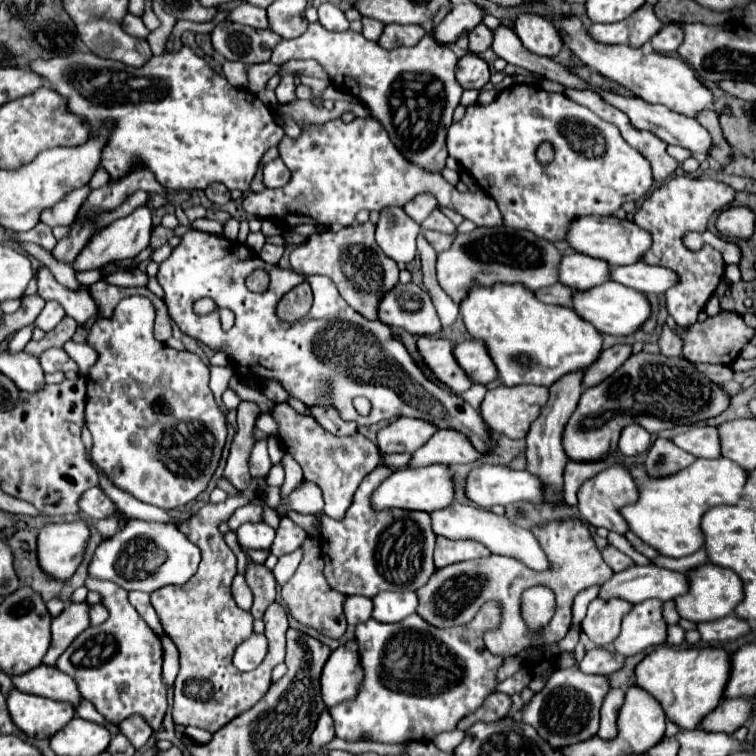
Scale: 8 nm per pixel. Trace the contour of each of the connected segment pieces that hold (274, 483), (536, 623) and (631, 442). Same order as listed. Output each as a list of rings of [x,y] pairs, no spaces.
[[[280,461],[280,463],[272,465],[270,473],[266,475],[266,483],[268,483],[268,487],[280,487],[282,481],[284,481],[284,467],[282,467],[282,461]]]
[[[532,587],[522,595],[522,615],[532,629],[540,629],[544,623],[548,623],[548,619],[552,617],[552,609],[554,595],[547,587]]]
[[[638,423],[626,425],[626,427],[622,429],[618,449],[620,449],[624,455],[644,453],[644,451],[648,449],[648,445],[650,445],[650,433],[644,431],[644,427],[640,427]]]

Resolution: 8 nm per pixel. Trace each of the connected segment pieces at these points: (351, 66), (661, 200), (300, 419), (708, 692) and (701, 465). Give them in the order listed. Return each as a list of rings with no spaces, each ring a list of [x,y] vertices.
[[[318,21],[310,23],[310,27],[306,29],[304,35],[296,37],[296,39],[286,39],[280,41],[274,51],[272,51],[272,63],[280,65],[286,63],[290,59],[314,59],[322,65],[322,69],[328,73],[332,85],[344,93],[350,93],[352,97],[356,97],[360,103],[364,103],[370,109],[370,115],[382,123],[382,127],[388,131],[392,143],[398,147],[398,151],[414,165],[432,171],[432,173],[440,173],[446,167],[446,131],[452,123],[452,113],[460,103],[462,97],[462,85],[456,81],[454,77],[454,67],[456,67],[456,53],[432,39],[432,35],[426,35],[416,47],[398,47],[392,51],[382,49],[376,41],[368,41],[364,39],[362,33],[354,33],[354,31],[328,31],[324,29]]]
[[[674,177],[664,183],[660,189],[652,191],[644,205],[636,211],[634,221],[652,233],[652,251],[644,255],[642,261],[650,265],[662,265],[678,273],[680,283],[666,293],[666,305],[670,315],[678,325],[692,325],[698,321],[698,313],[704,309],[706,301],[714,295],[722,275],[724,275],[724,259],[722,253],[710,245],[704,245],[700,251],[690,251],[684,245],[684,233],[696,231],[704,233],[710,217],[716,209],[724,209],[732,203],[736,191],[716,179],[694,179],[694,177]]]
[[[280,403],[272,409],[272,417],[278,423],[278,439],[282,441],[284,451],[288,451],[294,461],[302,467],[304,479],[316,483],[324,493],[324,511],[332,519],[342,519],[346,509],[352,503],[354,491],[358,489],[360,481],[378,467],[380,451],[378,447],[366,439],[360,431],[348,437],[336,437],[324,431],[310,415],[300,415],[288,403]]]
[[[658,647],[634,669],[634,685],[648,691],[664,709],[666,719],[680,729],[696,729],[704,715],[718,707],[730,673],[730,659],[720,647],[672,649]]]
[[[696,459],[684,471],[670,475],[668,479],[648,479],[644,467],[630,467],[632,477],[638,483],[640,499],[636,505],[624,507],[620,513],[644,543],[658,549],[666,557],[684,557],[704,547],[704,535],[700,529],[702,515],[718,505],[734,505],[742,499],[748,471],[730,459]]]

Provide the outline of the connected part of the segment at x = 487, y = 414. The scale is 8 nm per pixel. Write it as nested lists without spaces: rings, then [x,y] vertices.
[[[500,385],[500,387],[490,389],[486,393],[486,399],[480,405],[480,415],[494,433],[506,435],[510,439],[522,439],[522,437],[526,437],[530,423],[536,419],[536,415],[540,413],[540,407],[546,403],[546,399],[548,399],[546,387],[538,387],[538,385],[506,387],[506,385]]]

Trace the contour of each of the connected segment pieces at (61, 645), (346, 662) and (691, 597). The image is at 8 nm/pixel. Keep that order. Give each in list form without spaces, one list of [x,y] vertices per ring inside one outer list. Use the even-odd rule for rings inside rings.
[[[72,603],[58,617],[52,619],[52,643],[42,659],[44,665],[54,665],[56,659],[68,649],[72,639],[90,625],[88,603]]]
[[[348,641],[334,649],[322,669],[320,695],[326,707],[340,705],[354,699],[360,691],[364,669],[360,663],[360,651],[356,641]]]
[[[708,563],[708,565],[694,569],[692,573],[688,573],[688,579],[692,581],[688,595],[682,595],[680,599],[674,599],[674,601],[676,601],[676,609],[680,611],[680,617],[690,619],[694,623],[716,621],[726,615],[732,615],[736,605],[744,599],[744,587],[740,583],[740,577],[734,575],[732,569],[724,569],[724,567]]]

